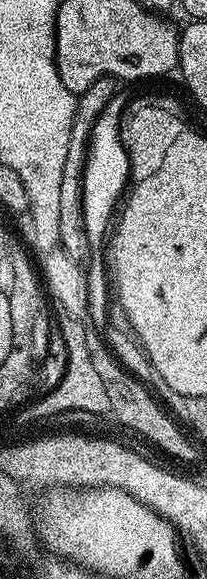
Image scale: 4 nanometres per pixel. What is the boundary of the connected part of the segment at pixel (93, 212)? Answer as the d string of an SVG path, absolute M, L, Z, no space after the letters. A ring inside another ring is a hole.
M115 96L109 101L107 108L103 108L93 129L93 136L89 140L89 158L85 161L83 178L83 212L89 244L93 248L97 248L104 238L106 241L111 230L111 223L115 218L115 211L126 193L129 182L129 161L121 143L122 117L123 105L121 106L120 97ZM113 209L115 209L114 214Z

